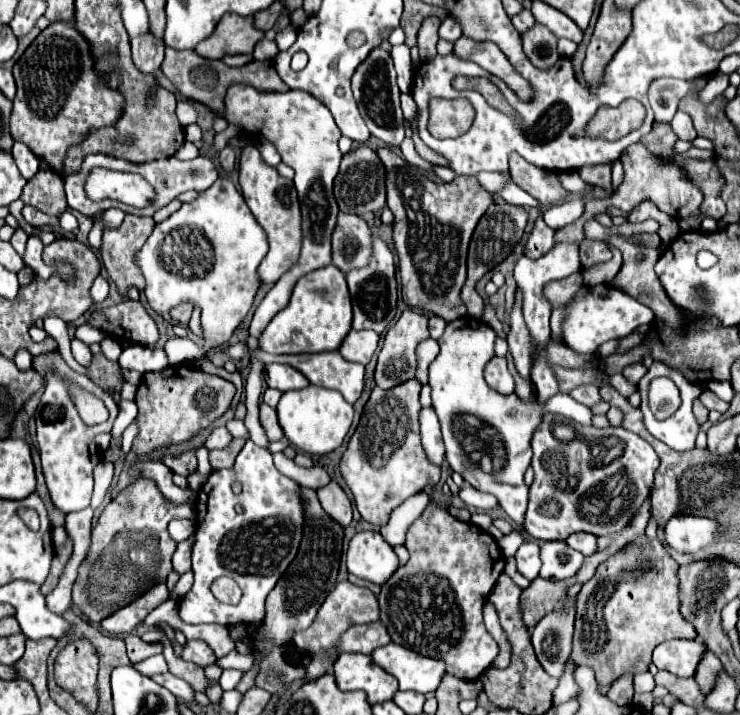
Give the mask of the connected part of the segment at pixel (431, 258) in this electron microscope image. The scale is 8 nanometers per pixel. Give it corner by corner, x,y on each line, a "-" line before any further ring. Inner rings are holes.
387,147
377,149
377,155
387,169
387,205
395,215
393,241
399,257
403,301
445,321
463,317
467,309
459,293
467,275
467,247
477,221
495,203
493,193
483,189
475,177
435,183

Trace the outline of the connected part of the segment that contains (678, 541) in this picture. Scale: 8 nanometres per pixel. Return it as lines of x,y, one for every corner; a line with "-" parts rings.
675,515
665,525
665,543
681,553
697,551
703,543
713,541
715,533
719,531
719,523
715,519
705,517
689,517
689,515

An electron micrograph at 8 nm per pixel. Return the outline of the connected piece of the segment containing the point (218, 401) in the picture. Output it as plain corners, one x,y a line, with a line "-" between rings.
169,365
159,373
147,373
147,395
137,395
135,403
139,407
139,435
133,441
133,453
143,457
147,453
151,453
153,449
159,447
167,447
167,445
175,445
175,443
183,443
183,441
191,441
201,429
207,429
215,419
219,419
231,405
231,399
235,395
235,385
217,377
217,375
209,375
205,371
197,371
193,365

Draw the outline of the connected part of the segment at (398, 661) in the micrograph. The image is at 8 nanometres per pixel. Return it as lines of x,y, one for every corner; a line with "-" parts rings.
397,643
377,647
371,653
371,659
399,681
401,691
411,689
417,693
431,693
445,673
443,661
423,657

